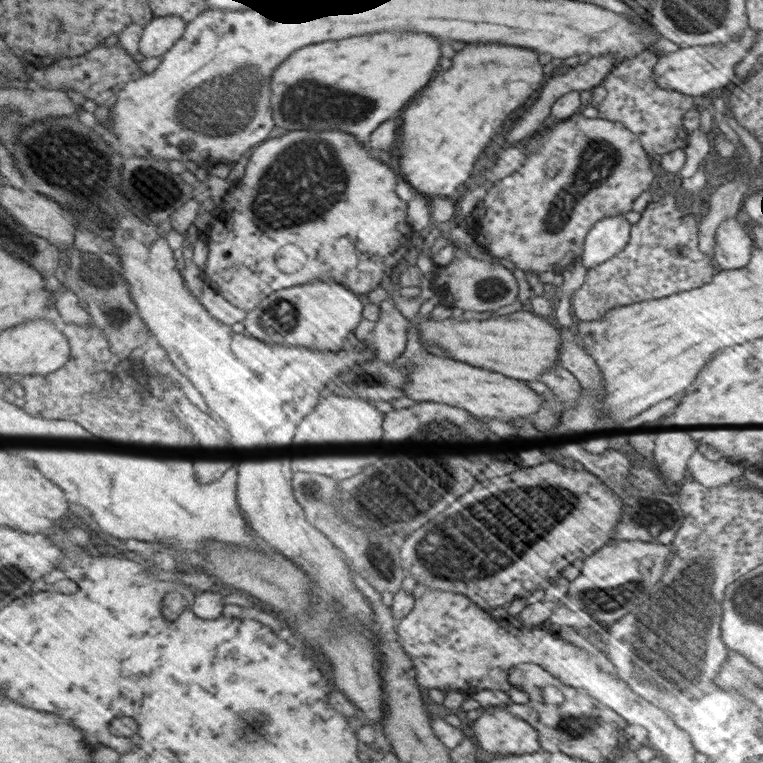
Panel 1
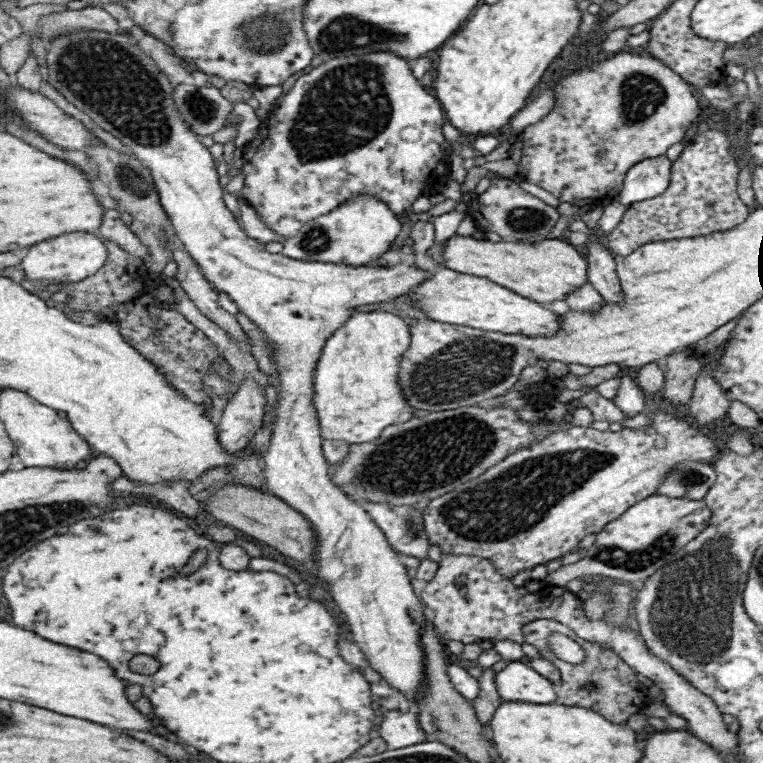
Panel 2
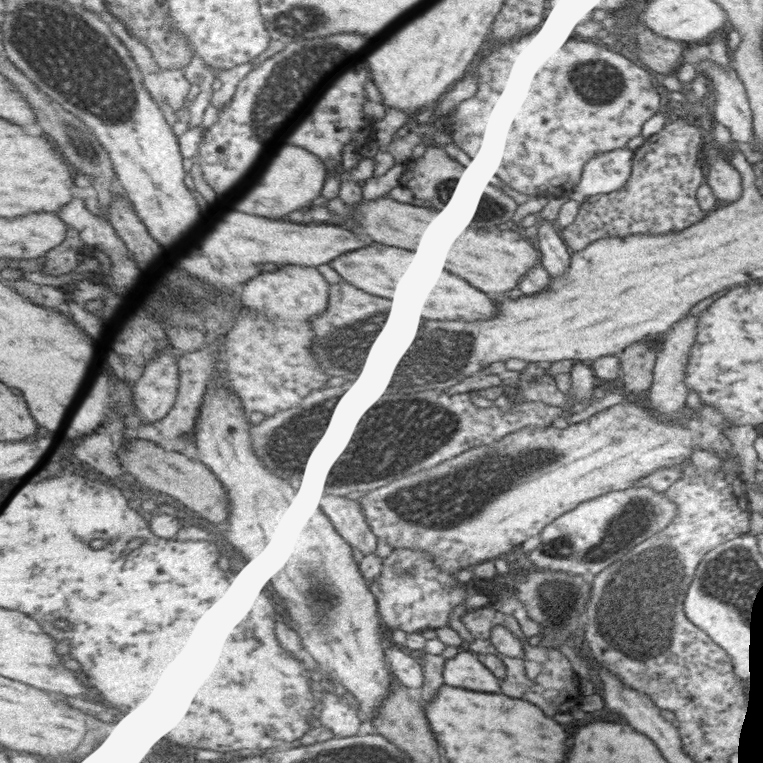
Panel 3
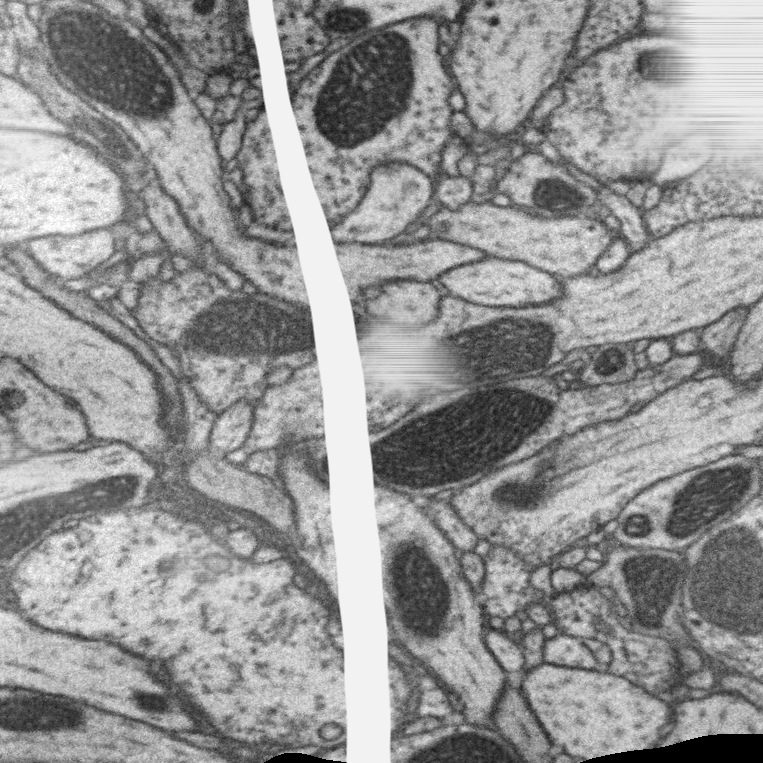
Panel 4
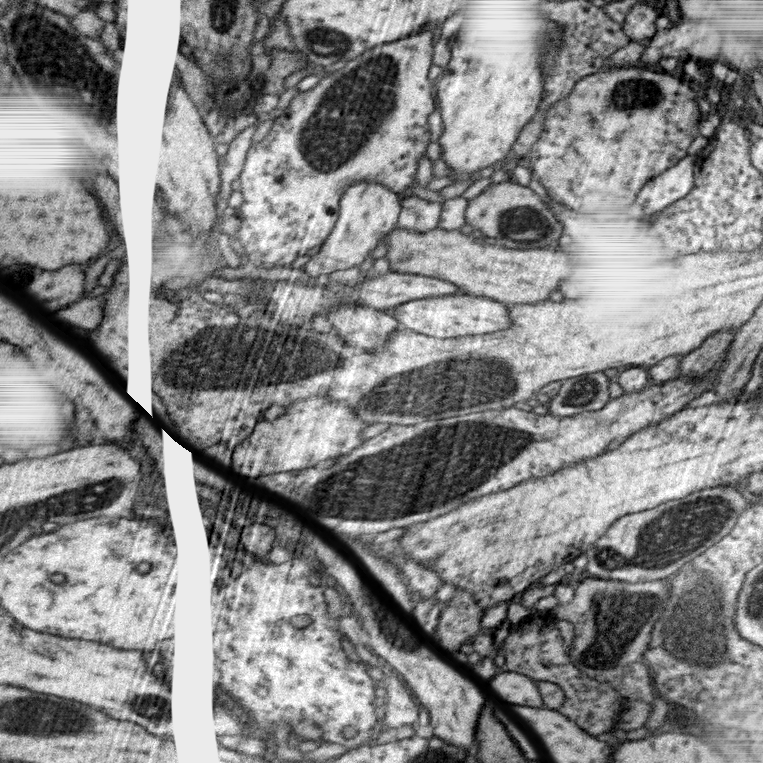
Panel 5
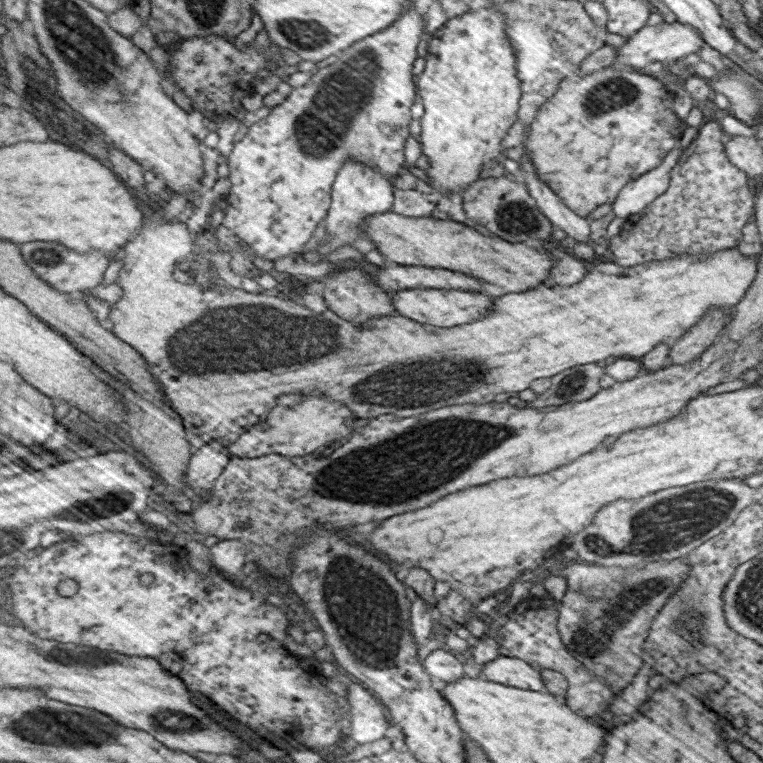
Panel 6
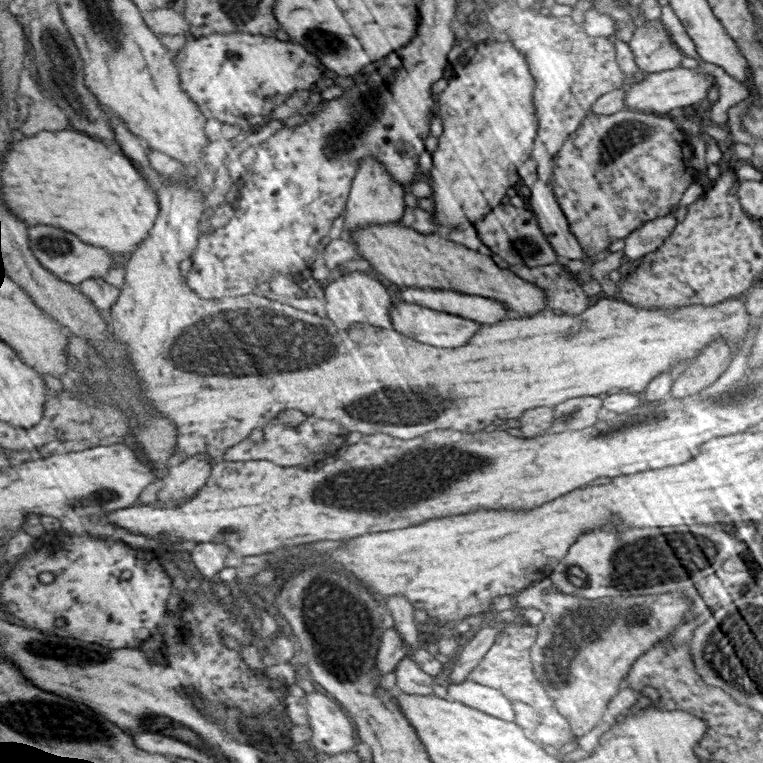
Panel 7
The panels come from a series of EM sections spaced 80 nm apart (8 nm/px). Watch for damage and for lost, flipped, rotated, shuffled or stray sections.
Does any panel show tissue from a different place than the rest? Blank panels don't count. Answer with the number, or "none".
none

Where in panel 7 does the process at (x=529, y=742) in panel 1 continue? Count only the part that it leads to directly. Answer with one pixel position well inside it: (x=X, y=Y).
(x=491, y=701)

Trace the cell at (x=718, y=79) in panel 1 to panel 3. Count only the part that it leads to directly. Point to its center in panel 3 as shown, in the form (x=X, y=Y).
(x=687, y=14)

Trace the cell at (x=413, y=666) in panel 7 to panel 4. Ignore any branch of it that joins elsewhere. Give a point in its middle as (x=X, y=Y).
(x=511, y=658)

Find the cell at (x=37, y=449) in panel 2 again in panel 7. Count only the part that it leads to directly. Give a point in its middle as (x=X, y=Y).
(x=9, y=390)

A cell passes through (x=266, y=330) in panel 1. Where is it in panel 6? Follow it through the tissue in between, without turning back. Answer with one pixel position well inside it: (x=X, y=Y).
(x=360, y=191)

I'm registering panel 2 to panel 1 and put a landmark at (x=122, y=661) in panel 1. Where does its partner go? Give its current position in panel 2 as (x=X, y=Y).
(x=147, y=603)

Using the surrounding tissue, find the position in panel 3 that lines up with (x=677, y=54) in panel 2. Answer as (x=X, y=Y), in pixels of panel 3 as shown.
(x=638, y=46)

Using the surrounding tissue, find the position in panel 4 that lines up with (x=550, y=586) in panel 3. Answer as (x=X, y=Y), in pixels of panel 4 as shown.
(x=639, y=567)

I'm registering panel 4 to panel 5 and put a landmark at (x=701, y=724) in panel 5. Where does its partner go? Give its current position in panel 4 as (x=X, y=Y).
(x=746, y=682)

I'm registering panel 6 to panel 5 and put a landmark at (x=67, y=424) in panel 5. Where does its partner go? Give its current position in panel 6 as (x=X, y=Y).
(x=72, y=435)

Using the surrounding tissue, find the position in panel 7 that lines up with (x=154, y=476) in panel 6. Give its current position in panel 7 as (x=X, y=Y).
(x=145, y=473)

